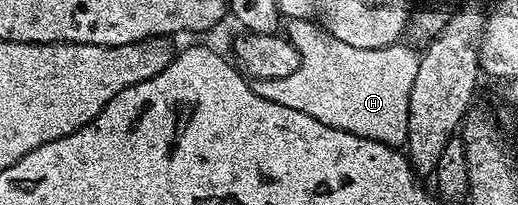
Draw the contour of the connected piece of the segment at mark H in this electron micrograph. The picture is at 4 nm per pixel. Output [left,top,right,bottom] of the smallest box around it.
[253,26,421,149]

